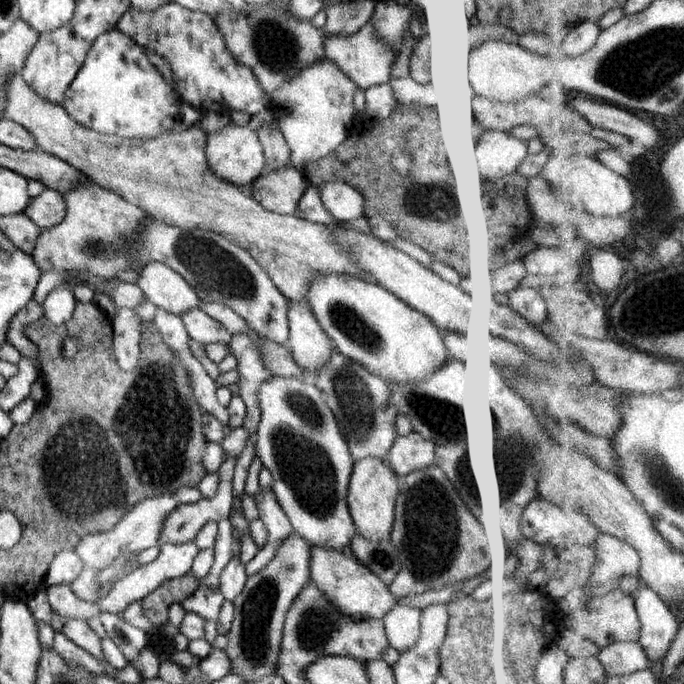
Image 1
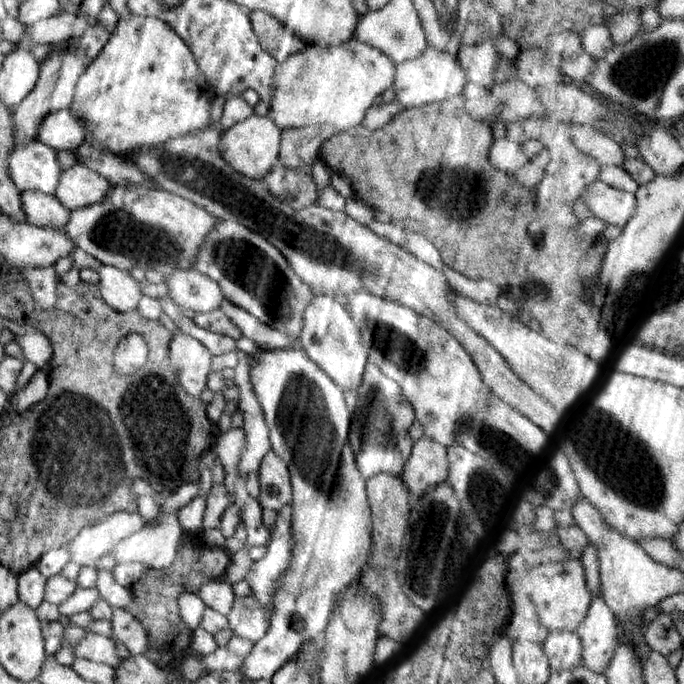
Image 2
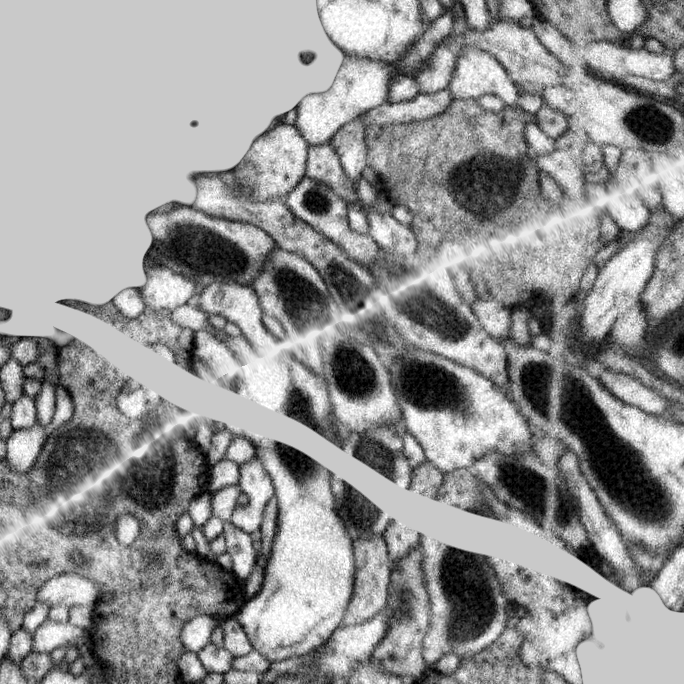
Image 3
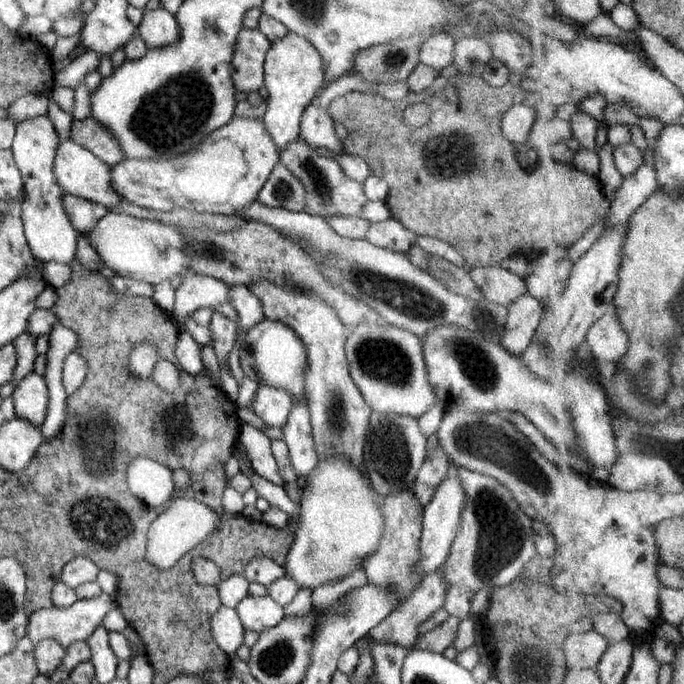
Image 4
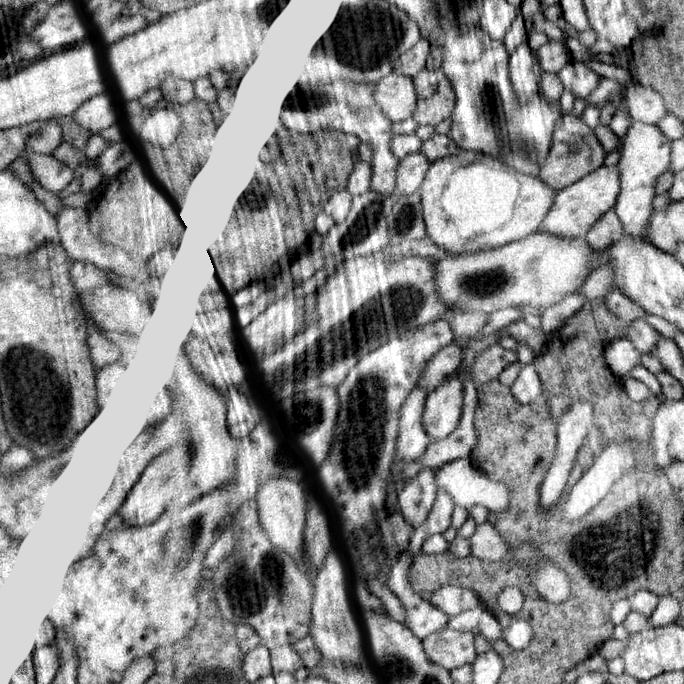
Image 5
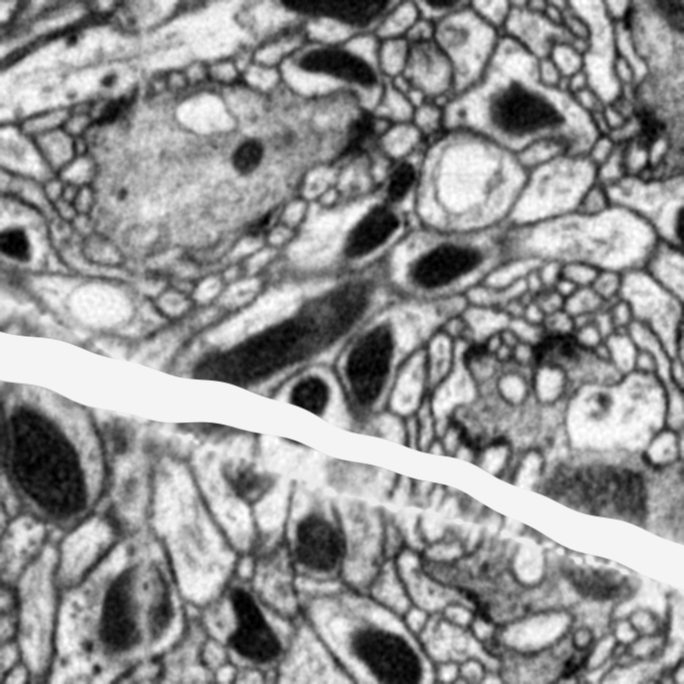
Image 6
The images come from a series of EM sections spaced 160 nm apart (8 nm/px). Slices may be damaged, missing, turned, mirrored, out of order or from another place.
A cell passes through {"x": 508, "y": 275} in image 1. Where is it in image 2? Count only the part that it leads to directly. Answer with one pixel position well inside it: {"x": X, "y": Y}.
{"x": 481, "y": 291}

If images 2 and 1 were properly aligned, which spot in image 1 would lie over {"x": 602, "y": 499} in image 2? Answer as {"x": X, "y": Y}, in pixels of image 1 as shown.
{"x": 648, "y": 518}

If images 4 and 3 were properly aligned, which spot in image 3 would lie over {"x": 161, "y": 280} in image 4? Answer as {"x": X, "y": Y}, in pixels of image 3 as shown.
{"x": 179, "y": 292}

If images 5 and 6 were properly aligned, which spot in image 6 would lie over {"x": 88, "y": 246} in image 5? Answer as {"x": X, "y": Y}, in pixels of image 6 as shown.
{"x": 83, "y": 245}

